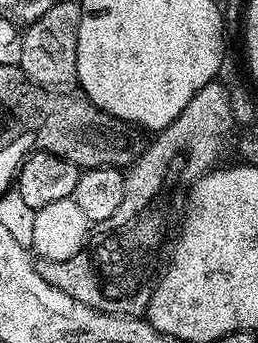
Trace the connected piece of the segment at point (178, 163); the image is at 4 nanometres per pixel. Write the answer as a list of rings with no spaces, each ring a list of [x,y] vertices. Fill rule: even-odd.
[[[221,80],[209,81],[192,99],[188,99],[188,107],[180,111],[176,120],[157,134],[154,142],[143,148],[141,155],[133,165],[125,170],[124,199],[120,199],[120,207],[116,207],[116,215],[97,222],[93,226],[90,240],[72,259],[63,261],[37,262],[38,274],[44,283],[52,283],[52,287],[60,287],[72,299],[80,299],[93,309],[102,313],[115,315],[145,314],[148,303],[152,299],[154,289],[164,272],[164,258],[177,238],[186,215],[186,206],[190,188],[205,173],[219,164],[218,161],[226,153],[230,145],[230,136],[236,131],[230,89],[221,85]]]

